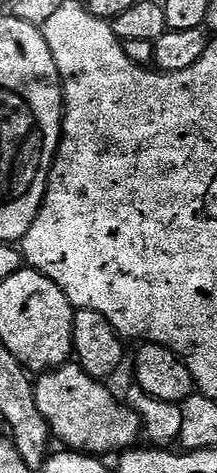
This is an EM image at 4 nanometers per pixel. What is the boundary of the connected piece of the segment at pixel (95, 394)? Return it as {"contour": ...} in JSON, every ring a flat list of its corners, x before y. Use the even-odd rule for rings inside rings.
{"contour":[[68,362,59,368,52,368,40,375,34,381,35,398,37,400,37,410,41,410,41,418,51,428,51,435,60,445,68,449,84,454,103,454,99,452,122,453,130,449,141,436,141,425,133,409,128,408,122,399,114,396,106,387,106,383,100,382,95,377,90,376,84,368,80,368,78,363]]}

